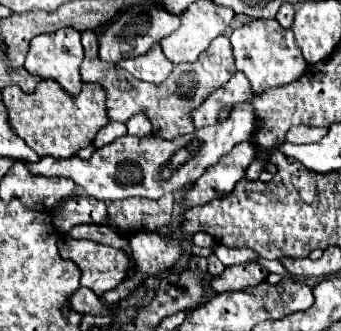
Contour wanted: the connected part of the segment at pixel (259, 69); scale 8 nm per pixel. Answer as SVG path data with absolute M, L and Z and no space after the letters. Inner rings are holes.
M274 18L254 20L250 24L236 28L230 36L230 42L232 42L234 58L236 58L236 68L248 76L256 92L292 84L296 78L304 74L304 70L308 70L308 62L300 54L300 48L294 42L292 30L282 28L280 22Z

